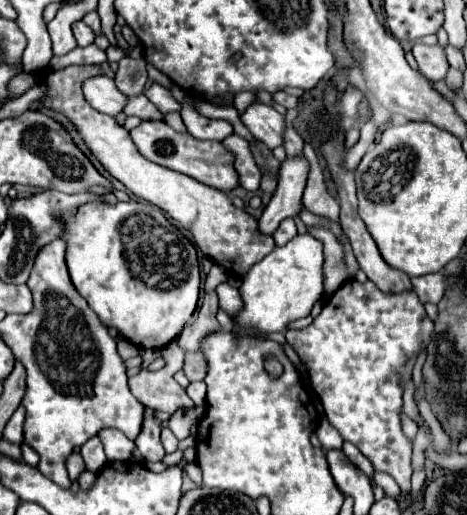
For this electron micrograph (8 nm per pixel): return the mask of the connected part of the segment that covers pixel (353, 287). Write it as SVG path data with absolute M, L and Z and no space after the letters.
M352 279L328 297L322 313L312 321L312 325L308 325L306 329L286 331L286 341L292 345L292 349L298 353L300 361L308 369L310 385L320 397L330 425L334 425L344 441L354 443L376 471L394 477L404 493L410 493L412 443L402 433L400 423L402 389L404 383L412 377L412 367L418 353L430 343L432 329L434 325L414 291L386 295L378 291L372 281L358 283Z

